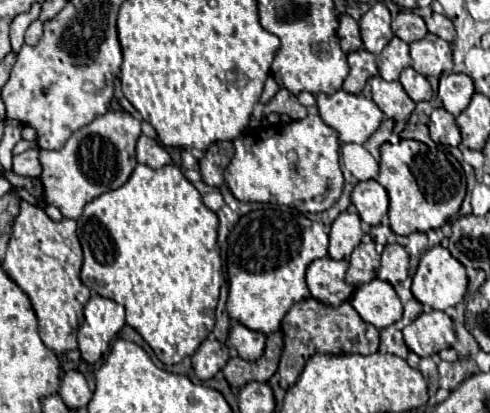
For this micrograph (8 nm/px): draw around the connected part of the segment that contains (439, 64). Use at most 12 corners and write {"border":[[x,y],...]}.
{"border":[[426,34],[410,44],[412,68],[422,76],[452,70],[446,40]]}

